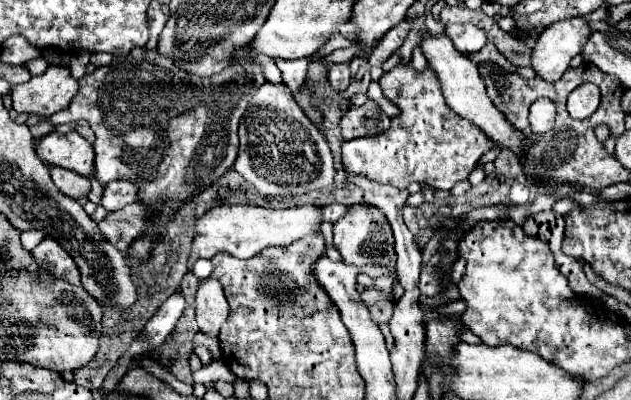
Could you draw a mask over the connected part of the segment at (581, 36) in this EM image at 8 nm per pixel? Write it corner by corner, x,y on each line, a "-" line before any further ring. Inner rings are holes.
570,17
548,25
538,37
532,53
534,71
546,81
560,79
568,69
570,59
582,51
582,45
586,45
590,33
594,33
594,29
586,17

